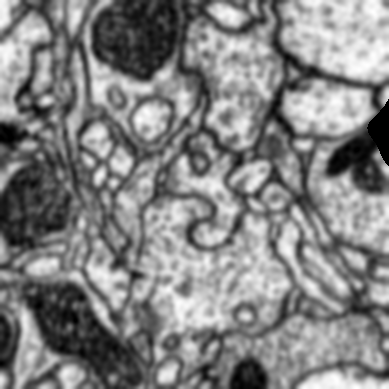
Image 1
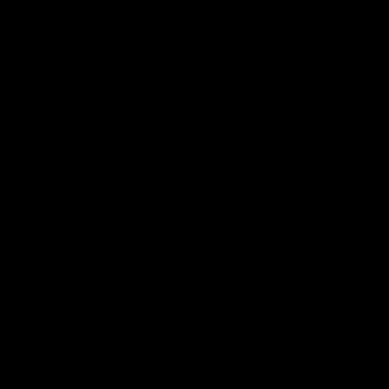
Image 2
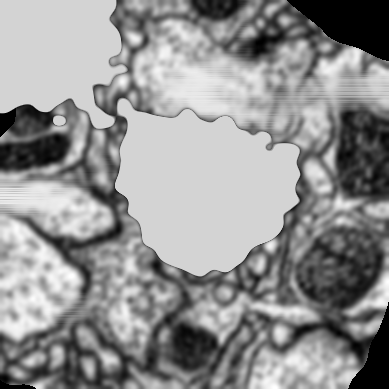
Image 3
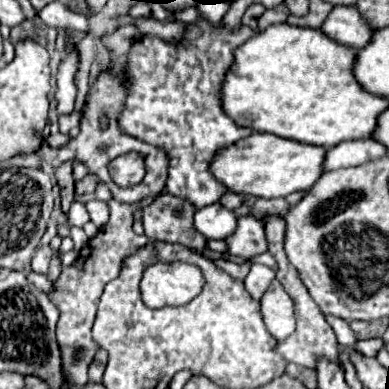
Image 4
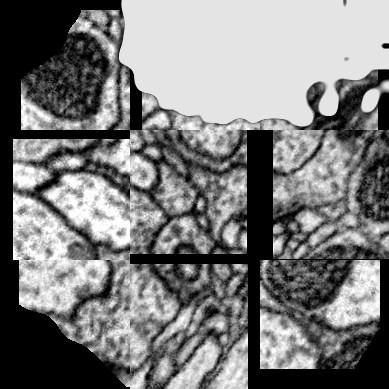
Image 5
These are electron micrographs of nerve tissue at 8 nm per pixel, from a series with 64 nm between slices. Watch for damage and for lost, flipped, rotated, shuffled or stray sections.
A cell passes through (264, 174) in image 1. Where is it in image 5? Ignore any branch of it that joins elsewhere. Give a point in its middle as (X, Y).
(141, 172)

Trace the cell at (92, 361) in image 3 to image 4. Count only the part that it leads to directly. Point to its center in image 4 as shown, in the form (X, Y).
(188, 15)

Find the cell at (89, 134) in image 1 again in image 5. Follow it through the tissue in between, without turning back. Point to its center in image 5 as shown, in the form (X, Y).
(222, 268)

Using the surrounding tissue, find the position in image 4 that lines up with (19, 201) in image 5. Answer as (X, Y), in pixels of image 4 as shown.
(328, 132)

